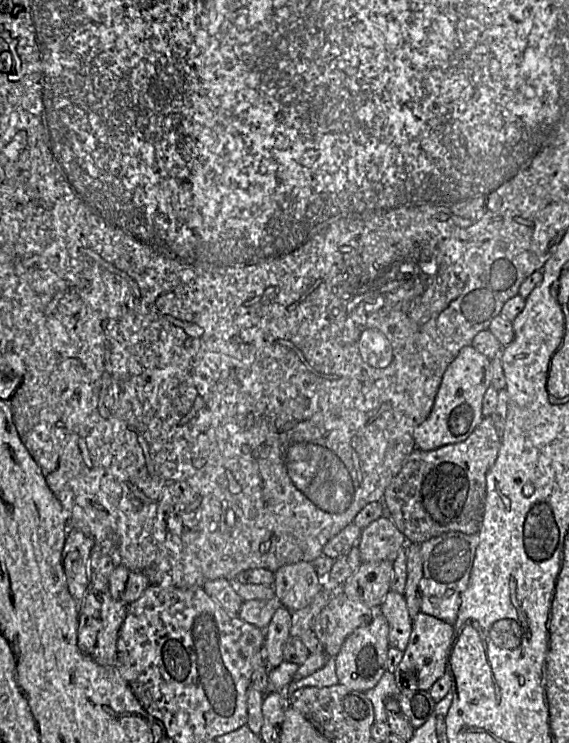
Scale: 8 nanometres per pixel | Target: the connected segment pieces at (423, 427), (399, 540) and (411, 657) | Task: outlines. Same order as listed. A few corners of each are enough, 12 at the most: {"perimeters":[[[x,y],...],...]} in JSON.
{"perimeters":[[[464,346],[446,368],[429,416],[413,432],[434,450],[484,418],[490,359]],[[388,515],[362,529],[362,563],[394,561],[407,539]],[[420,612],[393,672],[400,691],[445,674],[454,627]]]}

